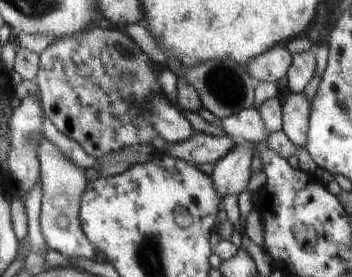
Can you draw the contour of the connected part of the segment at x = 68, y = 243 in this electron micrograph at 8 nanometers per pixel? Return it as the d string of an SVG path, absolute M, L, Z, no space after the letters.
M44 136L38 145L38 161L40 161L40 182L42 184L42 210L40 215L40 228L42 236L46 240L47 248L54 249L68 260L86 258L96 261L98 252L81 231L79 211L82 202L82 193L86 189L89 180L86 178L85 169L76 167L72 161L68 161Z

